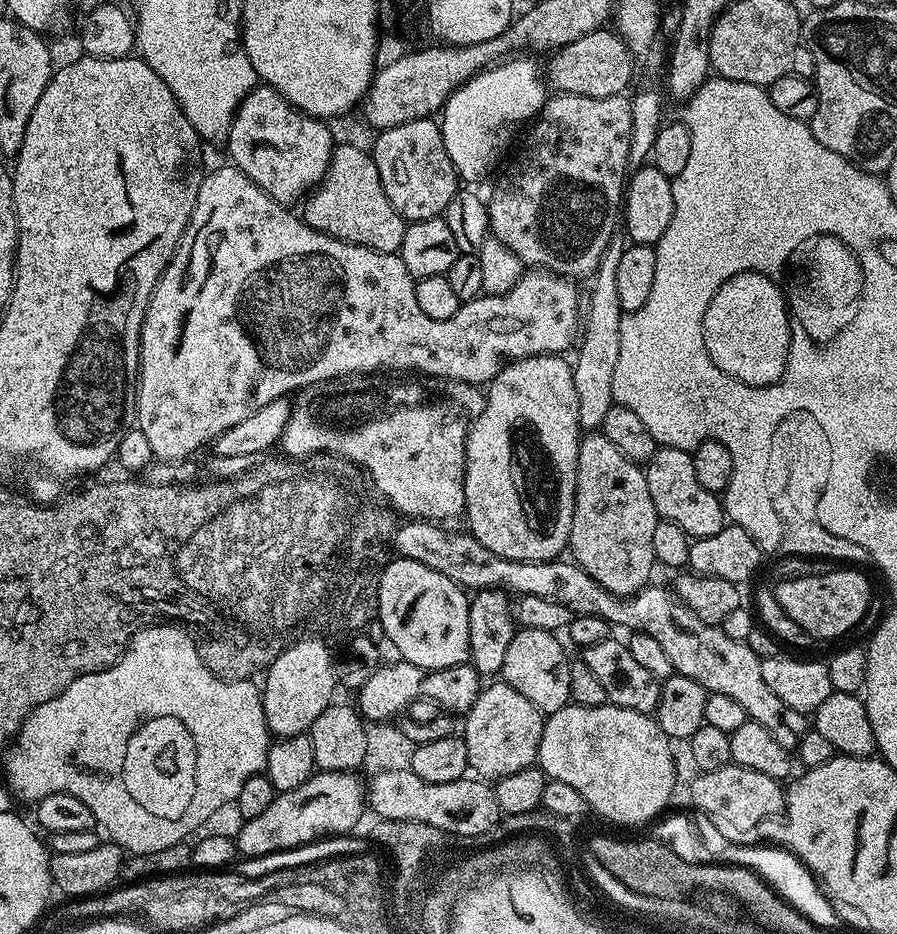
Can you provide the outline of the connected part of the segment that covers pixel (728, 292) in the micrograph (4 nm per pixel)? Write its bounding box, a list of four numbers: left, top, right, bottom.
[702,272,792,388]

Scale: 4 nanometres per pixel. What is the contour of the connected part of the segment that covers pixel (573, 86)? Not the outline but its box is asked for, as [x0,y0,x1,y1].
[546,27,634,98]

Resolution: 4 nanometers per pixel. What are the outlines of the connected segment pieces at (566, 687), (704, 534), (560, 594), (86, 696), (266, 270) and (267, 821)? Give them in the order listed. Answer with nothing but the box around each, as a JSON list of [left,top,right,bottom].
[[499,628,572,714],[644,447,726,540],[390,518,809,749],[4,629,270,856],[135,166,582,464],[234,771,366,858]]

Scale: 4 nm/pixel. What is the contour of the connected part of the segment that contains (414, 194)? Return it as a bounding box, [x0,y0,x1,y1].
[370,119,458,220]

